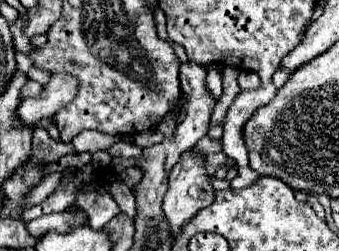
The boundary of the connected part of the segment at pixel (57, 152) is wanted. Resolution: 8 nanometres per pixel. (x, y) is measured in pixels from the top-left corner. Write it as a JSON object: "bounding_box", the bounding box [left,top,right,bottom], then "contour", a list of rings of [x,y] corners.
{"bounding_box":[30,126,74,166],"contour":[[[36,126],[34,128],[34,138],[32,138],[32,156],[30,162],[34,162],[34,166],[42,166],[46,162],[56,162],[58,158],[62,158],[64,154],[72,154],[74,148],[70,144],[64,142],[54,142],[50,140],[46,128]]]}

